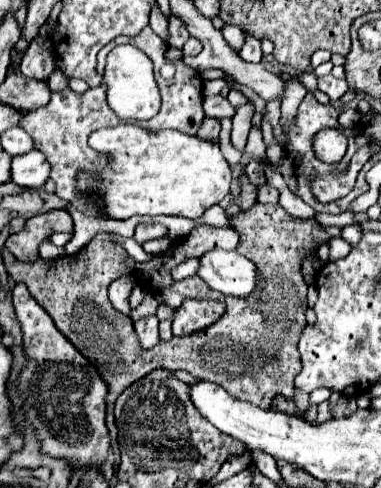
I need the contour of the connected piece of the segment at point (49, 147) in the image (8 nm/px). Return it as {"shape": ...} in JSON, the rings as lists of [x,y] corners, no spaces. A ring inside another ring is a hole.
{"shape":[[[100,85],[96,89],[84,91],[82,95],[70,89],[52,93],[50,103],[46,107],[26,113],[20,119],[18,127],[22,127],[34,139],[34,149],[46,155],[50,163],[50,179],[56,183],[56,195],[66,201],[80,199],[90,215],[100,217],[100,205],[96,205],[92,197],[80,197],[80,193],[76,193],[76,173],[80,169],[100,169],[100,165],[104,165],[104,159],[88,149],[88,135],[96,129],[116,127],[118,123],[122,121],[112,113],[112,109],[108,109],[104,85]]]}

